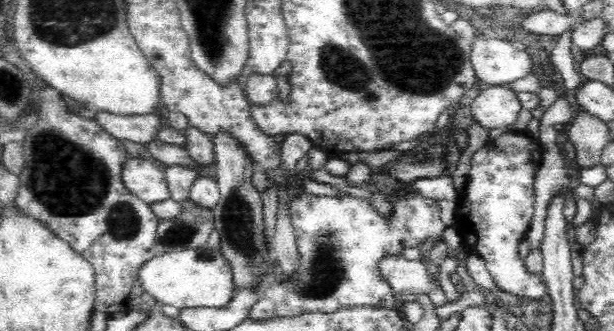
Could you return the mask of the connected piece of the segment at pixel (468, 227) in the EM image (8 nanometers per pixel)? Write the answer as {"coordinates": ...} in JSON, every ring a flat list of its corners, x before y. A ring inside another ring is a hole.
{"coordinates":[[508,131,478,149,470,161,468,182,456,203,462,243,487,263,497,287,513,295,539,299,547,295,543,273,527,271,519,257,519,245,529,231,535,206,534,184,543,159,543,147,535,131]]}

